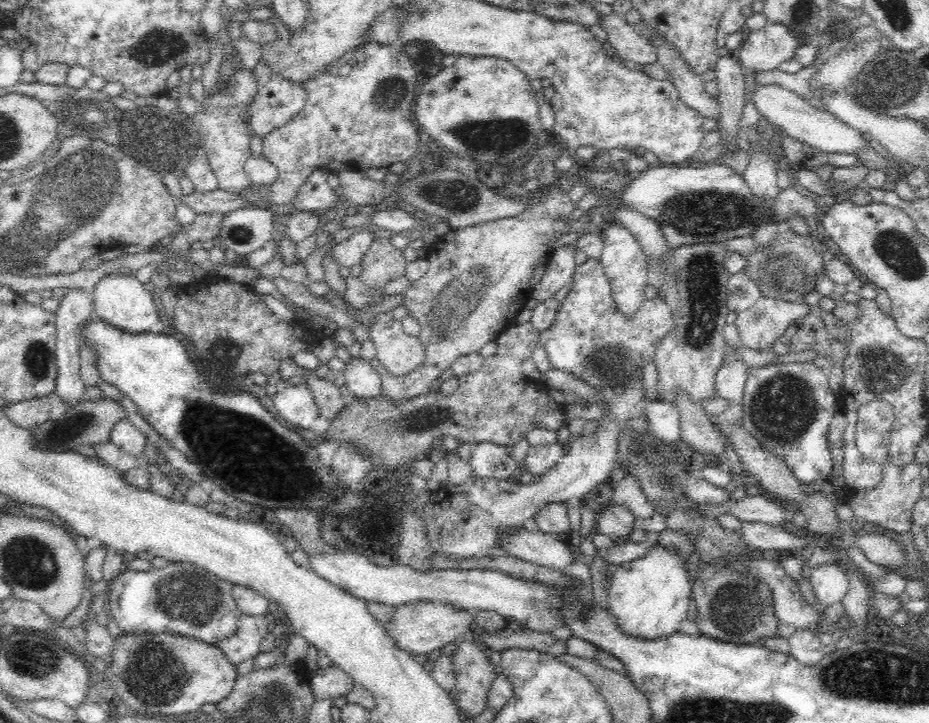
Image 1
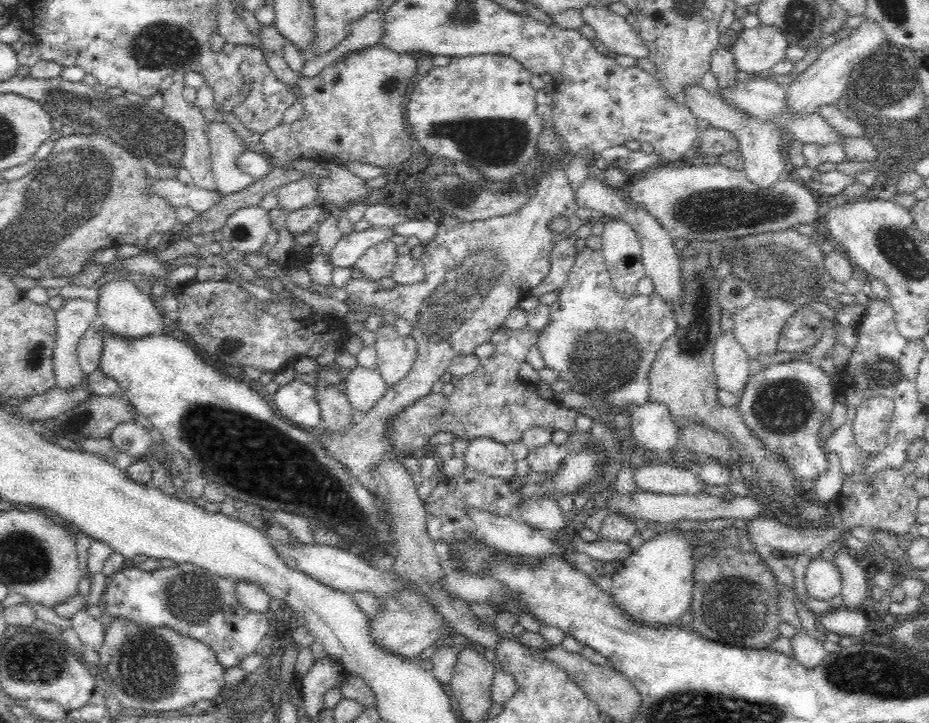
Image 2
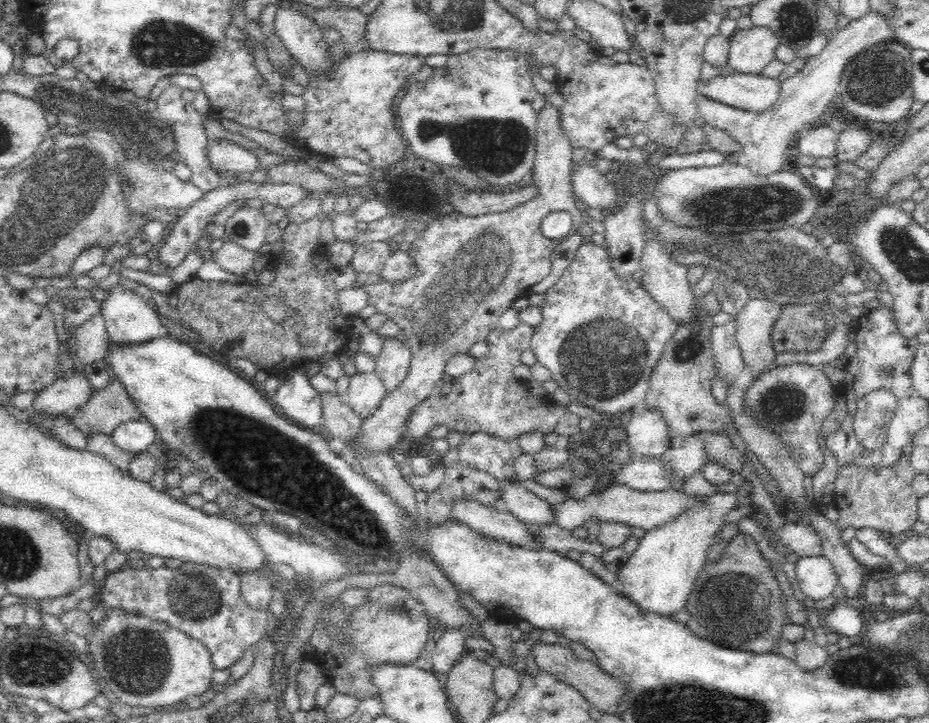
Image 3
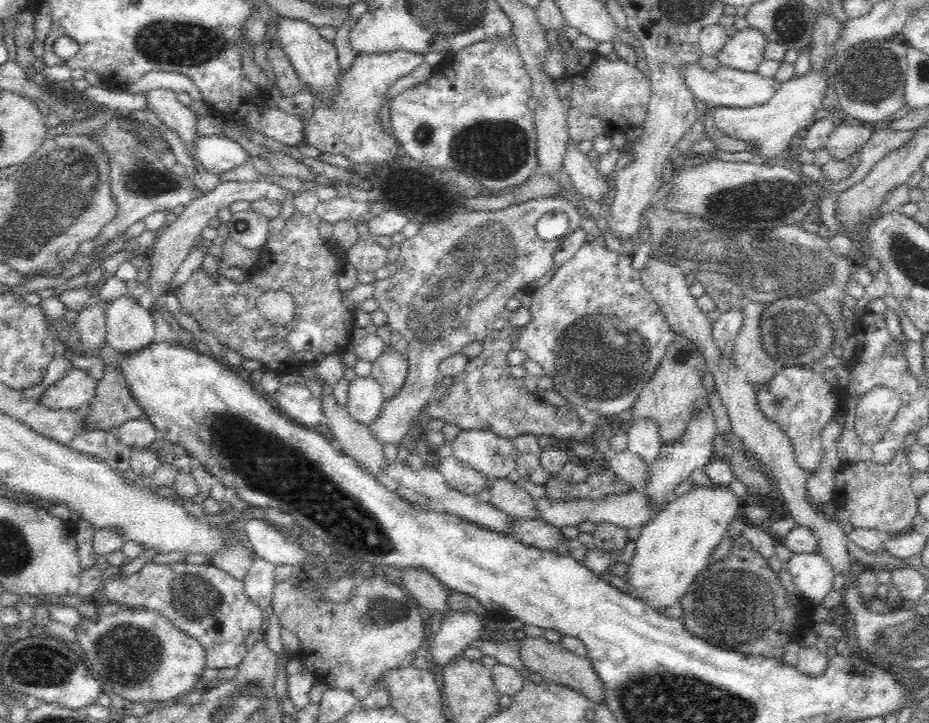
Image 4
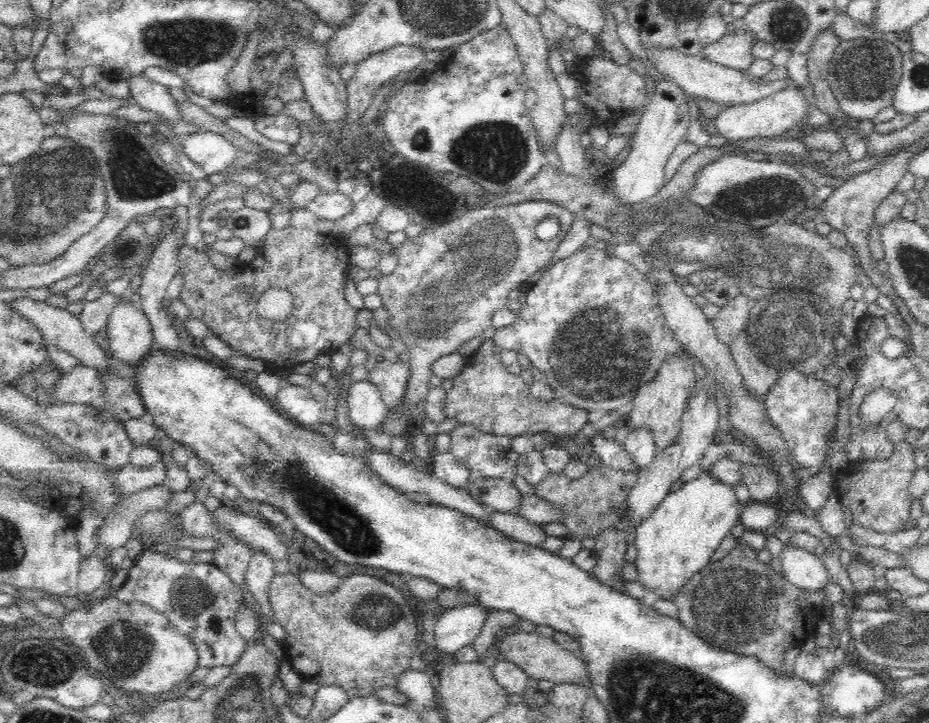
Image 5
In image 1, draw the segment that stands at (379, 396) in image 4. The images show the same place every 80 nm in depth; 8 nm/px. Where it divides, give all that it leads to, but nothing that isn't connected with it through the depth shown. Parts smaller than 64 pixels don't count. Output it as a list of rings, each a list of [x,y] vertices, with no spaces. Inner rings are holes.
[[[361,356],[350,358],[350,361],[346,362],[343,376],[345,386],[356,399],[368,399],[380,395],[380,374],[372,368],[371,361],[366,361]]]

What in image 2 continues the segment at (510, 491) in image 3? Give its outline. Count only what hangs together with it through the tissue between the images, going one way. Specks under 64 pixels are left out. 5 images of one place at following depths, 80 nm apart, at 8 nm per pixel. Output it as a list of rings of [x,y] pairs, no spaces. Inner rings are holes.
[[[532,499],[529,503],[521,506],[519,515],[534,529],[544,532],[557,533],[569,526],[568,519],[562,513],[556,499]]]

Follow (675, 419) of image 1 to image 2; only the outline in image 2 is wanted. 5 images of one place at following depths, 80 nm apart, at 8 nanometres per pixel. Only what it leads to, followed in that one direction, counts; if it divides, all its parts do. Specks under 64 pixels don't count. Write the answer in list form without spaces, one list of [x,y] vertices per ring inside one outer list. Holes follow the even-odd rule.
[[[648,402],[634,407],[626,421],[631,425],[627,430],[631,439],[635,438],[647,450],[659,453],[672,450],[679,439],[678,426],[662,403]]]

